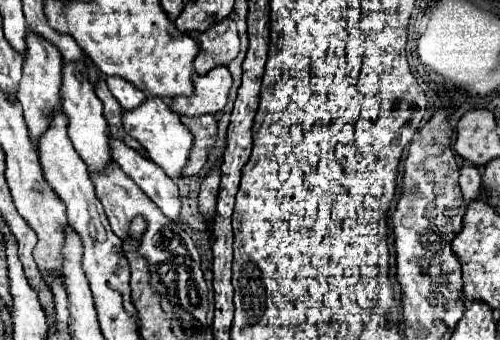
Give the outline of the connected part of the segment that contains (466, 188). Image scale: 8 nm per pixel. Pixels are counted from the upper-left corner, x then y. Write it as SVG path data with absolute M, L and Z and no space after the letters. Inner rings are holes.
M464 164L460 168L460 188L466 202L478 198L482 194L482 176L480 168L474 164Z

